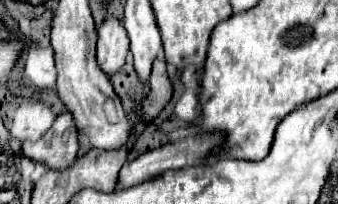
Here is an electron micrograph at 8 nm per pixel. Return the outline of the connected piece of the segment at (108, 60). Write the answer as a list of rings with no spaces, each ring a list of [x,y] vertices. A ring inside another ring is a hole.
[[[109,18],[101,24],[99,40],[97,40],[97,64],[107,74],[113,76],[119,72],[125,64],[127,50],[129,50],[129,38],[123,28],[123,24],[115,18]]]

